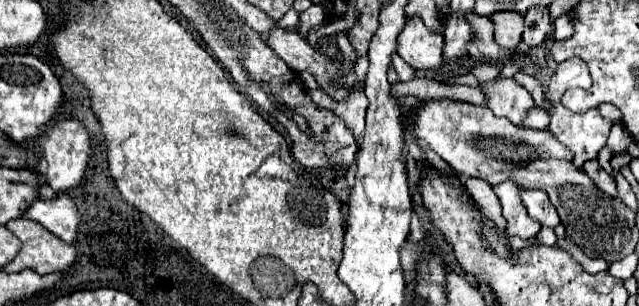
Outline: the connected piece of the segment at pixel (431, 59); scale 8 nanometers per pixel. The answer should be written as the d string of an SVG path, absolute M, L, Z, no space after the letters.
M408 16L404 30L398 34L398 54L416 70L428 70L428 68L438 68L442 64L442 46L444 46L444 36L438 32L432 32L430 28L424 26L420 16Z

